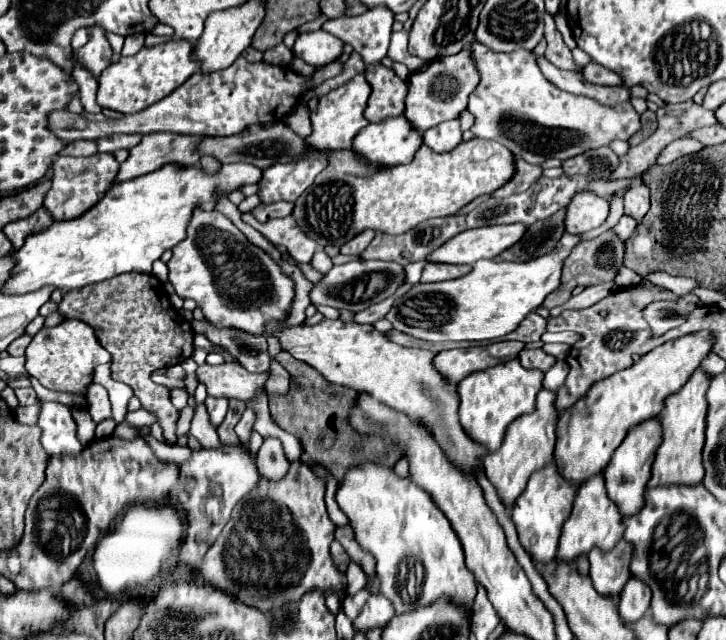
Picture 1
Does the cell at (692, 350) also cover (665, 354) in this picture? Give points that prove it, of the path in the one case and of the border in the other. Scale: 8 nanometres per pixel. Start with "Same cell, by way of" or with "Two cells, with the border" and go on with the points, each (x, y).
Same cell, by way of (694, 354)

